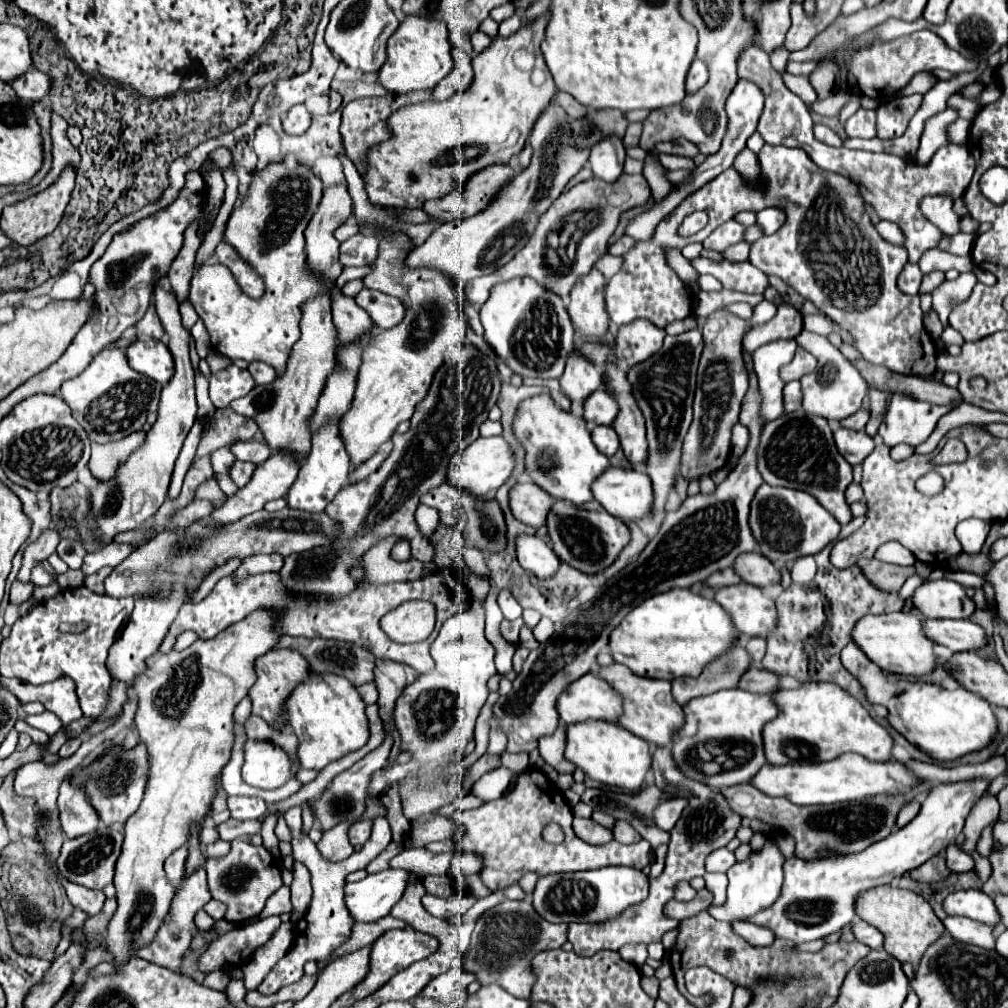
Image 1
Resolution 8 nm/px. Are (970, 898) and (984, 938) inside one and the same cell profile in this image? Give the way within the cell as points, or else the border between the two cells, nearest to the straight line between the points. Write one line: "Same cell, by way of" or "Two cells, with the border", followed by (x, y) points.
Two cells, with the border (948, 916), (969, 917), (969, 919), (974, 919), (975, 921), (986, 923), (987, 925), (991, 925), (991, 927), (994, 927), (996, 929)

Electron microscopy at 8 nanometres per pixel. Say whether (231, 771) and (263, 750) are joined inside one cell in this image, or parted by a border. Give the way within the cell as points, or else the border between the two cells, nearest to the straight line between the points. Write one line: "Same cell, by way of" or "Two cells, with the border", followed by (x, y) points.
Two cells, with the border (248, 739), (244, 742), (243, 745), (244, 763), (243, 766), (240, 768), (240, 776), (243, 778), (243, 781), (247, 783), (247, 785), (256, 788)

